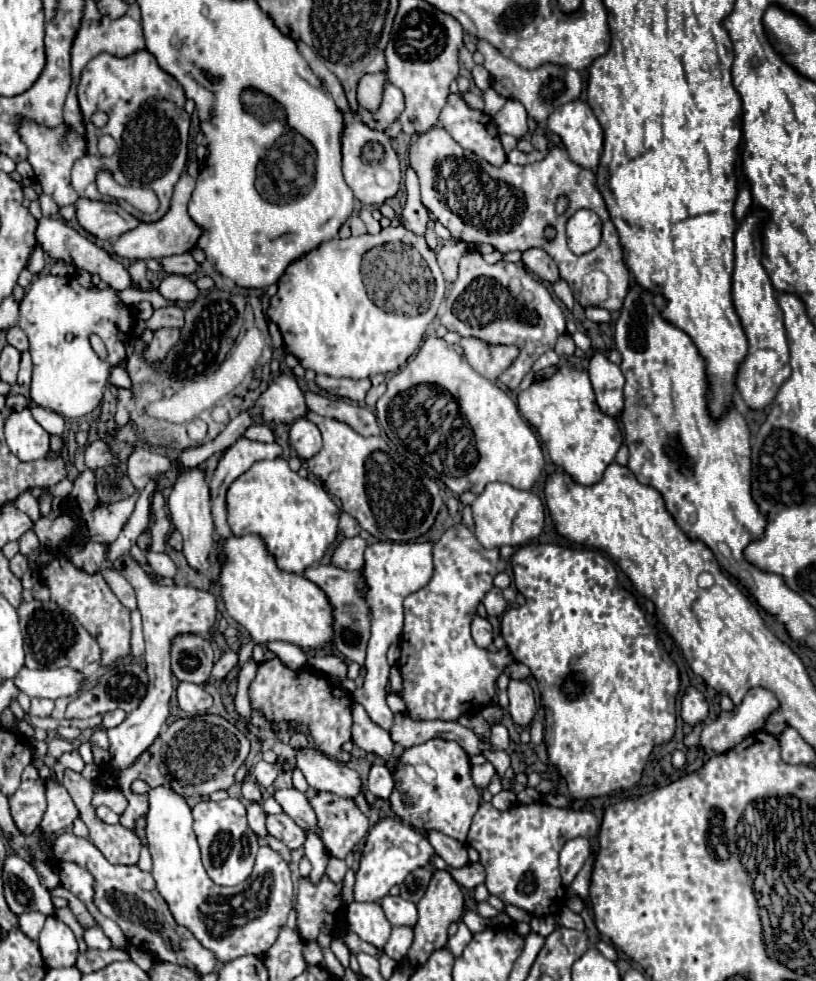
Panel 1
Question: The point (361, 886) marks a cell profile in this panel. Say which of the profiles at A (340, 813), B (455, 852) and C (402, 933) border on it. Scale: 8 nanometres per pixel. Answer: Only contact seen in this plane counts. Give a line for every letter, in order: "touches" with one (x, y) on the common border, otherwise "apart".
A: touches (367, 832)
B: touches (430, 843)
C: apart

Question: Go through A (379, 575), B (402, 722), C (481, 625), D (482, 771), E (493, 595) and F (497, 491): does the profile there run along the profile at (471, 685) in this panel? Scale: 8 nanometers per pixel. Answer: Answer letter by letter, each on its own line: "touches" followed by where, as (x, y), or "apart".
A: touches (416, 591)
B: touches (428, 719)
C: touches (472, 636)
D: apart
E: touches (485, 593)
F: touches (481, 543)

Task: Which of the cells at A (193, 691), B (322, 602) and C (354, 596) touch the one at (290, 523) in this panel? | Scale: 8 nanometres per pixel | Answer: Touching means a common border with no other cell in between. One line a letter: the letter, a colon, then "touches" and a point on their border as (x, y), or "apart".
A: apart
B: touches (268, 552)
C: touches (308, 567)

